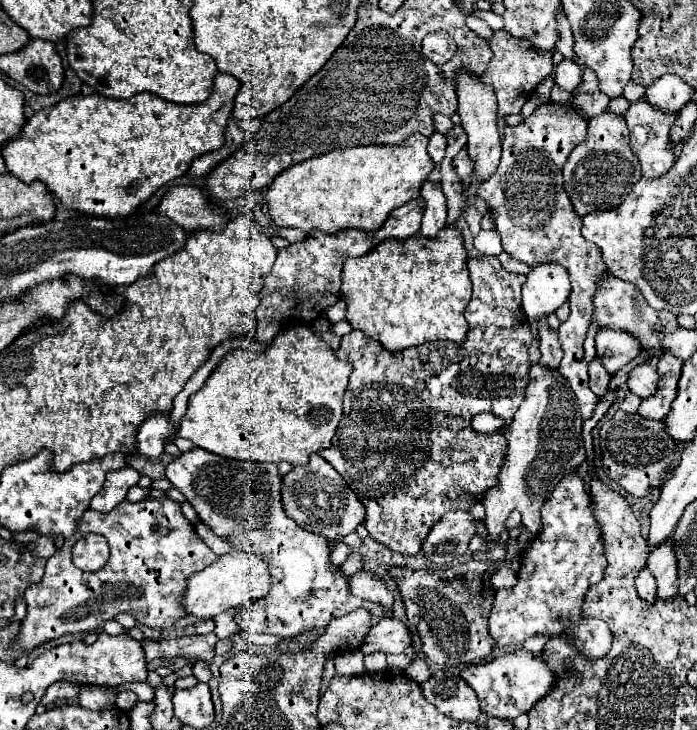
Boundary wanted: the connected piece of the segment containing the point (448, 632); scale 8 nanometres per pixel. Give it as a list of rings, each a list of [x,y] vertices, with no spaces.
[[[475,562],[409,570],[405,566],[391,566],[389,576],[397,584],[397,590],[405,602],[405,614],[409,624],[419,630],[423,652],[429,662],[435,664],[473,664],[485,658],[493,650],[493,638],[487,628],[487,616],[491,612],[495,590],[489,582],[501,562]]]

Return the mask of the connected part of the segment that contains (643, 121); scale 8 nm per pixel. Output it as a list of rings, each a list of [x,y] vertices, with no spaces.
[[[645,98],[637,100],[629,106],[629,110],[625,112],[625,120],[627,120],[627,128],[631,132],[631,150],[635,152],[635,156],[641,162],[641,172],[647,178],[657,178],[663,172],[667,172],[673,162],[675,162],[675,144],[671,142],[671,126],[677,120],[677,112],[665,112],[657,106],[651,106]]]

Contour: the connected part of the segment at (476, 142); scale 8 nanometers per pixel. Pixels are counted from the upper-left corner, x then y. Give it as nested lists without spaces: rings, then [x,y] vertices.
[[[455,72],[455,80],[457,80],[457,96],[459,96],[459,116],[461,116],[461,124],[467,132],[467,148],[469,148],[469,156],[475,162],[475,178],[477,182],[483,182],[487,178],[491,178],[491,174],[495,172],[499,158],[501,158],[501,136],[497,130],[497,100],[495,100],[495,92],[491,92],[491,88],[487,88],[487,84],[483,84],[479,80],[479,76],[471,76],[471,72]]]

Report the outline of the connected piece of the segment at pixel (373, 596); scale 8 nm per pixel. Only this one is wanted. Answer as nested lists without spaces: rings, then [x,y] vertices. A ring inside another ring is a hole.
[[[357,572],[357,574],[349,576],[347,580],[349,580],[349,588],[351,588],[353,596],[359,596],[359,598],[365,598],[369,602],[381,604],[385,610],[393,608],[393,596],[391,596],[391,592],[375,576],[371,576],[367,572]]]

